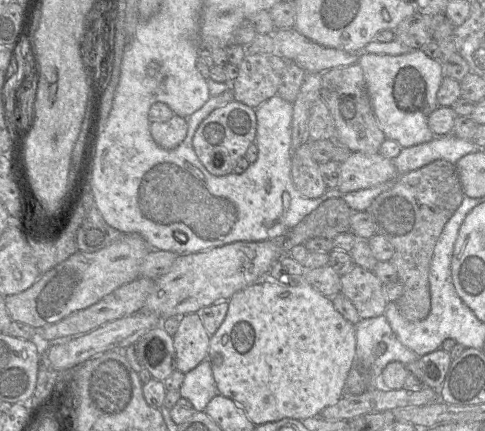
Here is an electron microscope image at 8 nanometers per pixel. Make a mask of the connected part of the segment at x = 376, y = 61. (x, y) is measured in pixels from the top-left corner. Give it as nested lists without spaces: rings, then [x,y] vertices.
[[[420,49],[400,55],[364,53],[357,63],[363,69],[372,109],[386,139],[396,141],[402,148],[431,141],[435,135],[428,126],[428,118],[439,106],[437,92],[444,78],[443,65]]]

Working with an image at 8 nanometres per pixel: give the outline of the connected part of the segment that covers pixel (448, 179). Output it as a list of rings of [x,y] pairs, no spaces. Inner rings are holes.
[[[436,160],[420,169],[399,175],[393,186],[377,196],[366,210],[374,218],[376,235],[383,236],[393,246],[394,255],[390,262],[396,268],[398,280],[403,285],[403,293],[396,303],[400,314],[408,321],[421,321],[429,315],[429,271],[434,248],[444,226],[461,205],[464,196],[455,164],[446,160]]]

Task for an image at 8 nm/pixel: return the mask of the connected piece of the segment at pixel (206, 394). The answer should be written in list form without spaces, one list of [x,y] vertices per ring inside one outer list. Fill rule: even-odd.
[[[209,359],[185,373],[179,389],[182,398],[189,400],[197,412],[203,412],[211,399],[218,394]]]

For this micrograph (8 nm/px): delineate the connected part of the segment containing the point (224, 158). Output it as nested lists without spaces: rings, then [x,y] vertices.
[[[233,100],[214,109],[198,126],[193,136],[193,148],[204,167],[215,176],[233,172],[250,144],[255,143],[257,119],[255,109]]]

